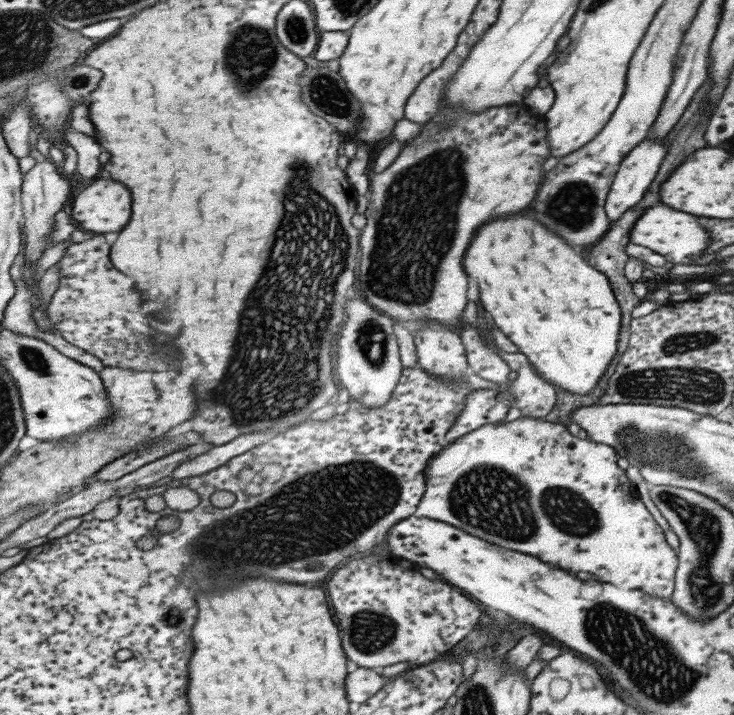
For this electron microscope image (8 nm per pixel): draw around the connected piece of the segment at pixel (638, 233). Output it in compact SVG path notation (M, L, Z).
M653 206L653 208L647 208L638 220L639 222L635 222L631 229L632 243L648 248L655 254L675 259L685 256L697 258L709 246L709 234L699 226L697 218L691 214L677 212L677 210L671 210L667 206Z

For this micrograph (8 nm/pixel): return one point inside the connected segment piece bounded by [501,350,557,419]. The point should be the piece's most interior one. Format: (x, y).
(535, 397)

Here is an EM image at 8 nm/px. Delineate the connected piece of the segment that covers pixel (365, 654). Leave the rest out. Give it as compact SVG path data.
M369 558L353 560L333 573L328 591L341 632L345 632L345 652L349 652L349 658L363 668L379 670L397 662L408 662L410 667L416 668L431 663L475 632L483 618L483 611L461 589L441 580L429 580L419 570L395 564L395 560L377 558L377 562L371 564Z

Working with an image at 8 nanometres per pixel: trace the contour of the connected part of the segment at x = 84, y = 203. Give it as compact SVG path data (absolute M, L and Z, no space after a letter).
M95 180L73 200L69 210L85 231L97 234L121 232L131 220L133 196L115 180Z

